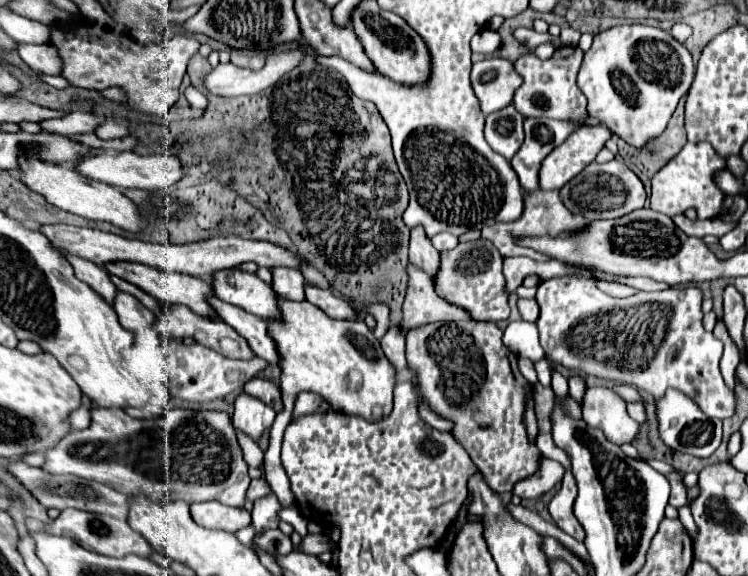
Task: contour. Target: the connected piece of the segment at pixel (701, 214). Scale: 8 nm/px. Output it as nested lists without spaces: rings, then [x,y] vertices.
[[[687,142],[683,150],[651,178],[651,210],[667,216],[677,216],[693,208],[699,220],[715,218],[721,210],[723,192],[715,186],[713,172],[723,168],[725,168],[725,158],[717,156],[707,142],[699,142],[699,144]]]

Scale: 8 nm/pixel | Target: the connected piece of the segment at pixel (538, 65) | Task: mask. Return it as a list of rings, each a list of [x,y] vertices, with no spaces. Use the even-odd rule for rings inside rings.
[[[559,46],[549,60],[537,58],[533,52],[519,56],[513,66],[515,72],[523,78],[523,84],[515,92],[515,108],[525,118],[553,118],[561,122],[579,122],[587,120],[587,98],[577,88],[577,74],[583,62],[581,48]]]

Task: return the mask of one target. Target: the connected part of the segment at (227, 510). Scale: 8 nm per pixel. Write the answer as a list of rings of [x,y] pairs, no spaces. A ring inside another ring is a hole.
[[[207,500],[191,504],[191,516],[197,524],[209,530],[225,530],[237,532],[251,524],[251,514],[245,508],[231,508],[221,504],[219,500]]]

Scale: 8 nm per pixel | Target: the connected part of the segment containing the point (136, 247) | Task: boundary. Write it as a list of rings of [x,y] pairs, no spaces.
[[[43,224],[37,228],[41,234],[47,236],[47,240],[61,252],[75,254],[79,258],[85,258],[97,266],[105,266],[111,260],[129,260],[129,262],[139,262],[147,266],[155,266],[161,270],[175,270],[175,272],[187,272],[191,276],[205,278],[213,270],[223,270],[223,268],[233,268],[241,262],[255,262],[259,268],[295,268],[301,270],[305,264],[305,258],[299,252],[275,246],[271,242],[257,242],[257,240],[243,240],[237,236],[219,236],[215,240],[205,240],[199,244],[151,244],[151,242],[141,242],[141,240],[129,240],[111,232],[95,230],[95,228],[81,228],[81,226],[71,226],[71,224]]]

